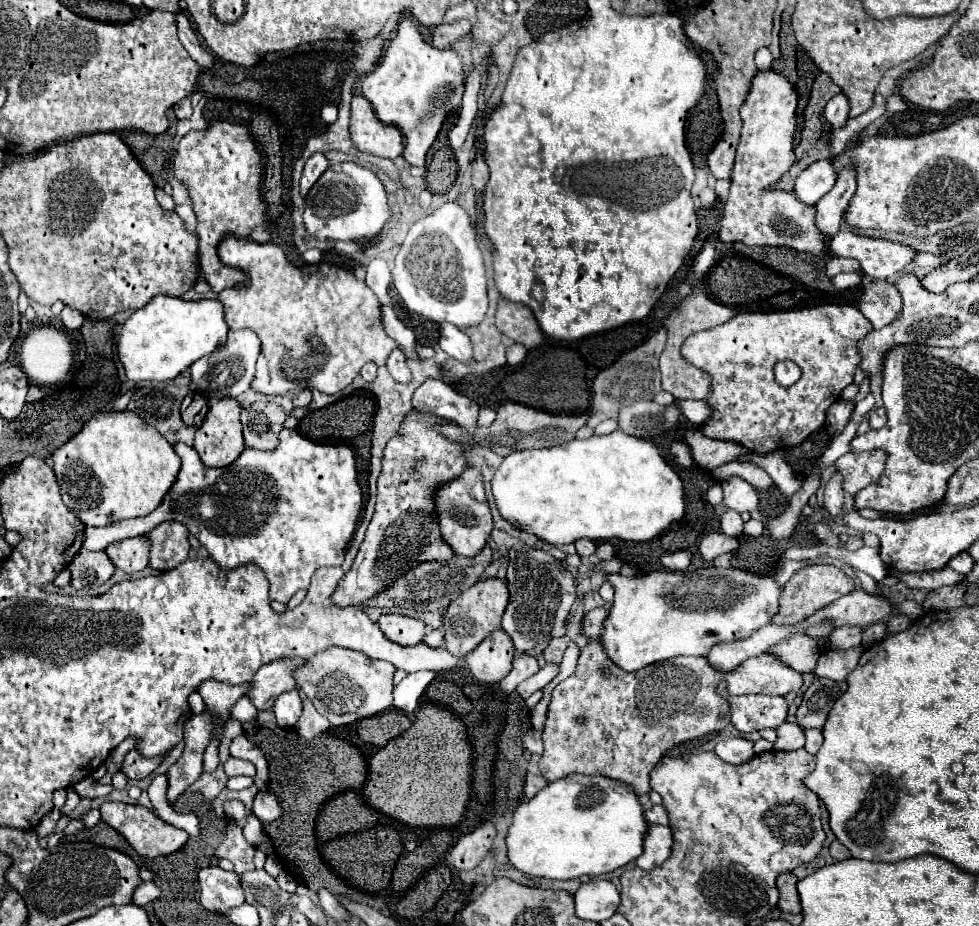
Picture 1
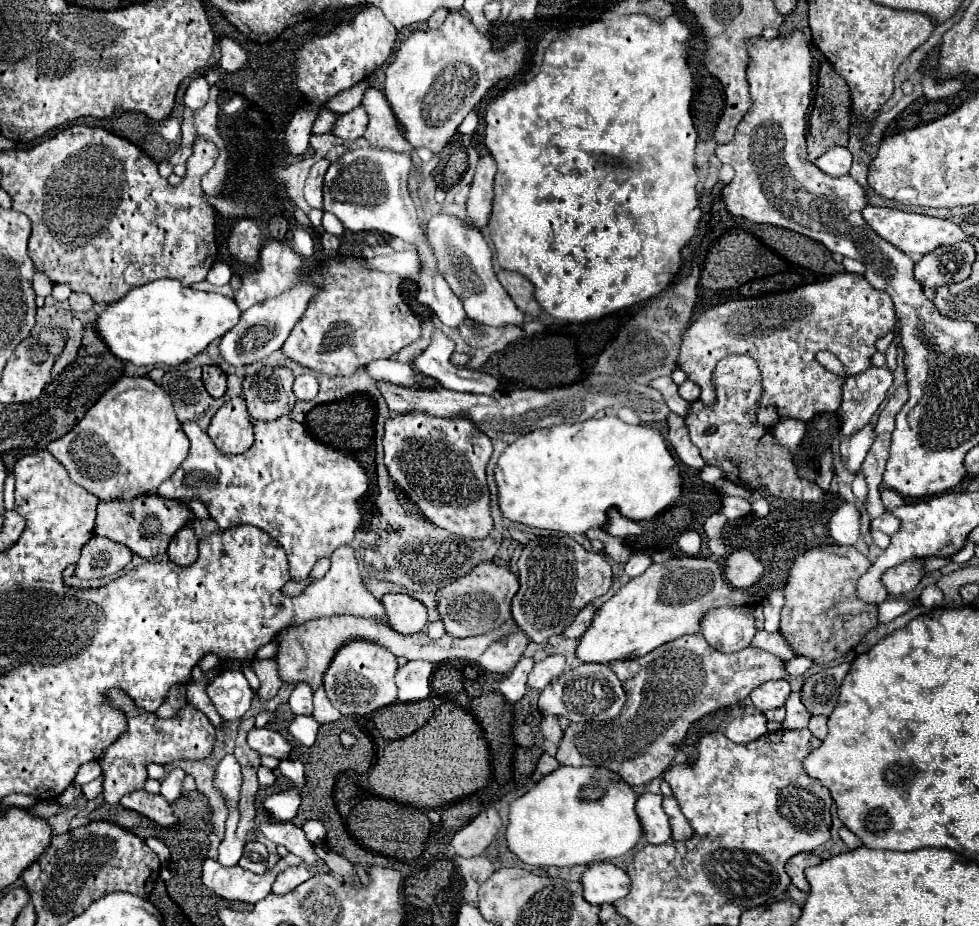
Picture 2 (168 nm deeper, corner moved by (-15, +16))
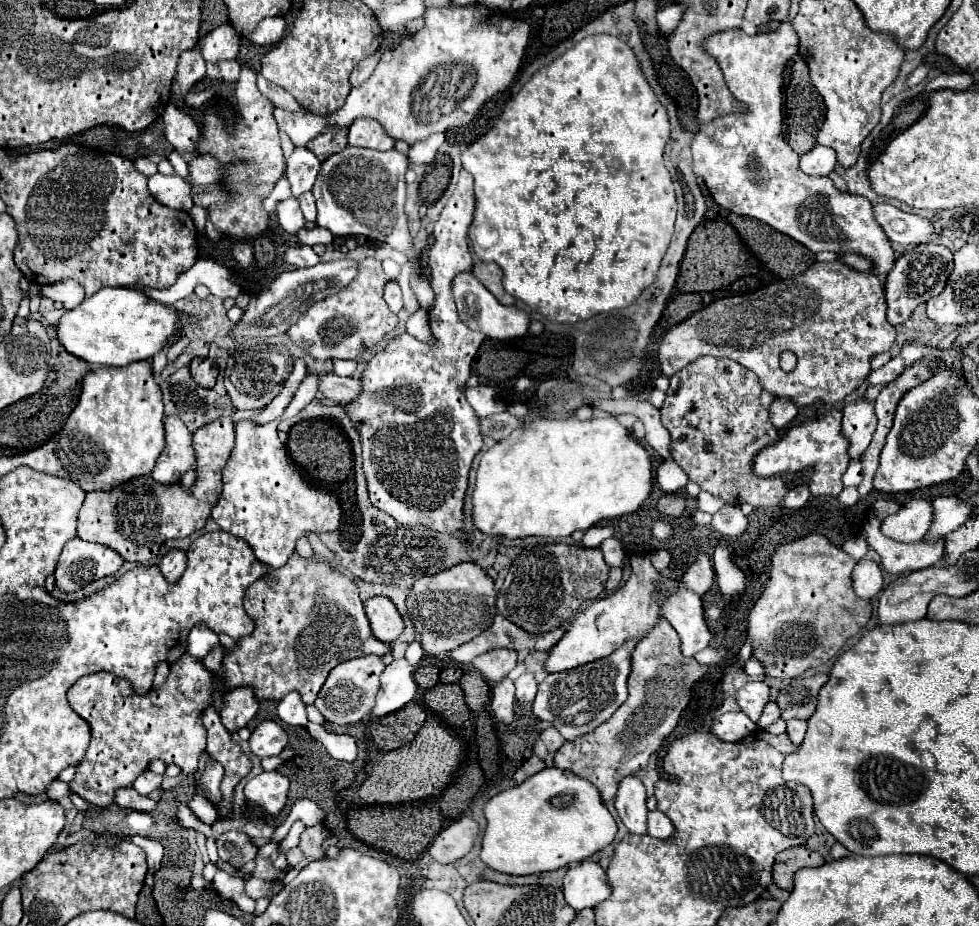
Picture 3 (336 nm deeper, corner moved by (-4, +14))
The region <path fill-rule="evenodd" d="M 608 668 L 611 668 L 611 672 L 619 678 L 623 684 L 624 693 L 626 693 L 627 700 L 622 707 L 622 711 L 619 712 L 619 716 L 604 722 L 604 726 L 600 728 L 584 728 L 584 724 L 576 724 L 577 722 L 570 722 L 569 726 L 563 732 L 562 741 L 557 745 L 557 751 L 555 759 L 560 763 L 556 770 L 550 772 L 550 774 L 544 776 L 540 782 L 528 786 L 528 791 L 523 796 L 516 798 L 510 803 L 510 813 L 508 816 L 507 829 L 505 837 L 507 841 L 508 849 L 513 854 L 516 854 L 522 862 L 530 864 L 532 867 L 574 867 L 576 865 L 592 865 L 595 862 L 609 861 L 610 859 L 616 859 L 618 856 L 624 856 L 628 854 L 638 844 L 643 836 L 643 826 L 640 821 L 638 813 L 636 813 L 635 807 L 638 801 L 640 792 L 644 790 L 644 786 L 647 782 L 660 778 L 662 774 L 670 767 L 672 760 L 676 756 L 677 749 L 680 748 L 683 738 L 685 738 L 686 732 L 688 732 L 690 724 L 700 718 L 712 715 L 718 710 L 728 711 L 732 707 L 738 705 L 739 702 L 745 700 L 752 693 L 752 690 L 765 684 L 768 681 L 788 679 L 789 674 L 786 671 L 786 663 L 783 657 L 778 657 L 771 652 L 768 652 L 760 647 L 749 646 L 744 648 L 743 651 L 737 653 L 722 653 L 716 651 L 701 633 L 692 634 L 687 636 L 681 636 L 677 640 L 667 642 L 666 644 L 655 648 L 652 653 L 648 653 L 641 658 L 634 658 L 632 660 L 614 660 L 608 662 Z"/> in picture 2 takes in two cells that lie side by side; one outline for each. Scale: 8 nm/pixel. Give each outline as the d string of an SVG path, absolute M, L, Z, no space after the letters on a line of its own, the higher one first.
M701 633L681 636L641 658L614 660L606 665L623 684L627 700L622 711L619 716L605 721L604 726L600 728L584 728L584 724L570 722L563 732L562 741L557 745L555 759L563 766L608 768L620 774L625 782L638 791L644 790L647 782L660 778L670 767L690 724L718 710L730 710L749 697L752 690L761 684L789 678L783 657L754 646L737 653L722 653L712 648Z
M559 766L540 782L528 786L523 796L510 803L505 837L508 849L532 867L574 867L609 861L628 854L643 836L643 826L635 807L640 792L620 774L598 766Z

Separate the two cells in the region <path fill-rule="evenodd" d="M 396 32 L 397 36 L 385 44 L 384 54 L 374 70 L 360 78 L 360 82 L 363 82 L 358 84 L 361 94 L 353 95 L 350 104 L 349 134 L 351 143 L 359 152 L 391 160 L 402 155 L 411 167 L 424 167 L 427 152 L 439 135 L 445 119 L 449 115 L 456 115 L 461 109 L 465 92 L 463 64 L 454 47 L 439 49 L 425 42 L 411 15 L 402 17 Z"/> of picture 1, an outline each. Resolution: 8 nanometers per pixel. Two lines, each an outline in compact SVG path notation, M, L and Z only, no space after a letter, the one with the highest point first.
M404 15L396 27L397 36L385 44L381 61L372 72L360 78L358 84L361 95L368 99L378 120L396 126L404 137L402 156L410 166L425 166L427 152L435 142L445 119L449 115L459 113L462 105L462 96L465 92L463 84L463 64L461 57L454 47L436 48L425 42L417 28L417 23L411 15Z
M353 95L350 104L349 134L351 143L359 152L395 160L404 149L404 137L396 126L381 122L363 95Z

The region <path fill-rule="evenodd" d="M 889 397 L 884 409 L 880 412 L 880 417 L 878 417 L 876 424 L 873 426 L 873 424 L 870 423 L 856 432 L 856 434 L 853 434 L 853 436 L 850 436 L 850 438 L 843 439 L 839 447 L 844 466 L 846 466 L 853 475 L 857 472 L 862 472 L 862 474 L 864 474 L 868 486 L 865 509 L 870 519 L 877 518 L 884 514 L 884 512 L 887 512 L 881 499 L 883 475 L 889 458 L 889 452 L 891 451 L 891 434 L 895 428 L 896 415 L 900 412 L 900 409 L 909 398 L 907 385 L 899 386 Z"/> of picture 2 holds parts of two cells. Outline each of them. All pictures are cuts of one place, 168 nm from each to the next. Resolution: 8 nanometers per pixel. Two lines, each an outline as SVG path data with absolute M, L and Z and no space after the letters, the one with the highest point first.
M907 385L899 386L889 397L884 409L880 412L878 421L873 426L874 439L859 470L864 474L868 486L865 509L870 519L877 518L887 512L881 499L883 475L891 451L891 434L895 428L896 415L909 398Z
M868 424L860 429L856 434L845 438L840 444L840 455L844 466L855 475L859 472L866 455L870 451L870 445L874 439L873 424Z

